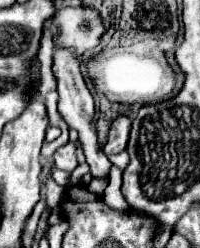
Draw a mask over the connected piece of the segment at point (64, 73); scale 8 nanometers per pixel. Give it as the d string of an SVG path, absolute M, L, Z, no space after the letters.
M55 49L55 55L53 55L53 73L57 77L57 91L59 91L59 113L63 115L65 123L73 129L77 129L79 133L79 143L83 147L83 153L87 157L87 163L91 167L91 175L93 177L101 177L101 175L109 175L109 169L111 169L111 161L107 159L107 155L103 153L103 149L99 147L99 141L97 141L97 129L95 129L95 123L93 123L93 115L95 115L95 103L93 103L93 95L89 93L87 85L85 85L85 79L81 75L81 69L79 69L79 61L75 57L75 53L71 49Z

